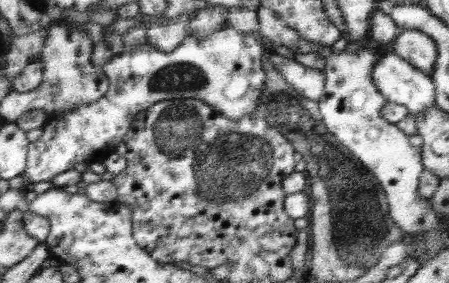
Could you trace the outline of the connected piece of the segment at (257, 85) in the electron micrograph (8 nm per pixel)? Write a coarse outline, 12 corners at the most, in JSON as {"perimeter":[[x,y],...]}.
{"perimeter":[[188,34],[102,66],[109,93],[46,122],[24,176],[102,162],[134,116],[200,99],[256,114],[268,72],[258,34]]}

